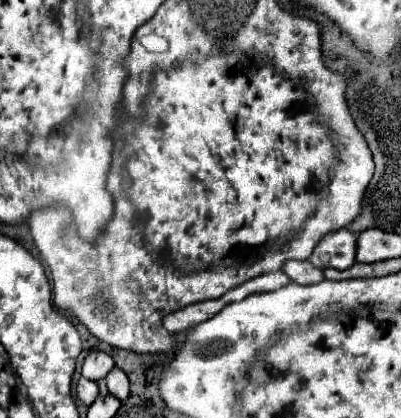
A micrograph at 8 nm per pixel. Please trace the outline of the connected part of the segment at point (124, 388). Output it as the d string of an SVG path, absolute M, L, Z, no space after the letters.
M114 366L110 376L106 376L106 384L108 384L110 394L114 394L118 400L128 398L128 376L118 366Z

